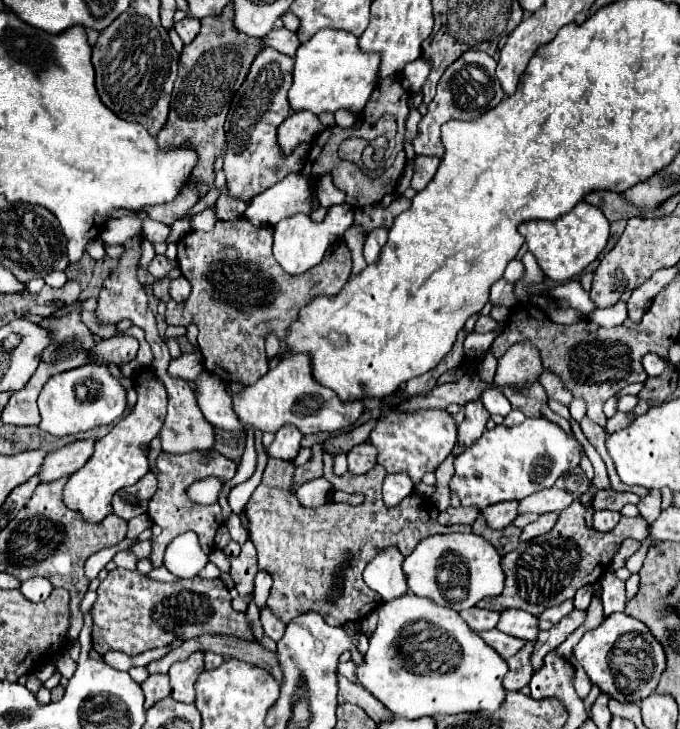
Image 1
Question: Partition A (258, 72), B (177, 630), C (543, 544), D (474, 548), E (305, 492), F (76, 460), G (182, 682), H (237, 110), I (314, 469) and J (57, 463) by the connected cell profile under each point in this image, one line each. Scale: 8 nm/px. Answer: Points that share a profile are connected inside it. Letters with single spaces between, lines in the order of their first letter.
A H
B
C
D
E
F J
G
I

